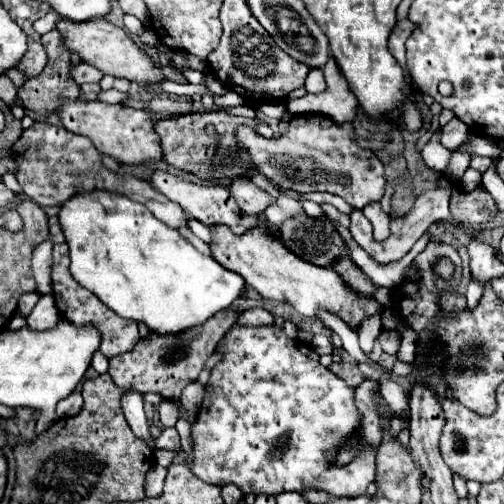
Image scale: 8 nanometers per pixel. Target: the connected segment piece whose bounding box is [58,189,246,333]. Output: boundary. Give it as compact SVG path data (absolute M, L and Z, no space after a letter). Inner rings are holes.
M94 189L94 191L88 191L88 193L76 193L72 195L68 201L62 203L60 207L60 213L58 213L58 219L60 219L60 227L62 227L62 233L66 237L66 243L68 243L68 249L70 249L70 273L72 277L88 291L92 291L106 307L110 307L116 315L124 317L124 319L132 319L132 321L144 321L152 331L156 333L180 333L192 325L200 325L200 321L206 321L208 317L212 317L214 313L218 313L220 309L228 309L242 293L242 287L246 285L244 277L240 277L238 273L232 273L228 269L224 269L218 261L214 261L212 257L208 255L202 255L200 251L196 251L176 229L160 223L148 209L144 209L144 205L128 199L128 197L122 197L118 193L108 193L108 191L100 191L100 189Z

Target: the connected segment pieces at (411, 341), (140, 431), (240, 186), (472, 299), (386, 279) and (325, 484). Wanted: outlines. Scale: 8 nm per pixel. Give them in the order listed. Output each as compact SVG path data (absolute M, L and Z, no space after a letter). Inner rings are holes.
M404 325L402 327L402 343L400 343L400 349L398 349L398 359L404 361L404 363L412 363L414 361L414 353L416 353L416 333L412 333L410 325Z
M136 391L134 393L126 393L124 399L122 399L122 409L124 409L126 421L132 427L134 435L140 437L140 439L144 439L144 441L150 441L152 435L150 435L150 427L148 427L146 415L144 415L142 395L136 393Z
M232 179L228 191L240 205L242 213L246 215L258 215L268 207L270 201L274 201L266 191L258 189L250 179Z
M470 281L468 291L466 291L466 299L468 299L468 303L466 303L466 311L472 311L472 309L478 305L480 297L482 297L482 287L476 285L474 281Z
M336 223L336 231L342 235L344 243L348 245L348 251L352 253L352 261L368 275L368 279L374 283L374 285L380 285L380 287L396 287L398 283L402 283L404 279L404 271L408 269L408 265L412 263L412 259L421 253L429 242L427 232L423 234L420 239L414 244L412 249L408 252L406 257L402 257L402 261L396 261L396 263L388 263L388 265L380 265L378 261L370 259L368 253L352 239L350 231L346 227L342 227L340 223Z
M232 325L230 331L226 333L226 337L218 343L218 353L220 353L220 361L214 365L214 369L210 371L210 379L208 379L208 385L204 387L204 405L200 405L200 411L198 411L198 419L196 423L192 425L192 439L194 439L194 449L192 449L192 473L206 481L206 483L214 483L214 485L236 485L238 489L244 491L244 495L248 493L268 493L268 495L278 495L278 493L284 493L284 491L302 491L304 487L316 487L316 489L324 489L332 495L338 495L338 497L358 497L358 495L364 495L366 493L366 487L368 483L374 481L374 471L376 471L376 463L374 463L374 457L376 457L376 449L364 449L360 451L354 461L352 461L352 469L336 469L334 467L334 455L336 455L336 449L340 449L340 445L344 441L348 441L348 437L360 427L360 415L356 413L356 407L354 407L354 387L348 387L342 379L338 379L330 369L322 367L320 361L318 361L318 353L302 343L302 341L296 341L296 339L288 339L280 327L276 325L270 325L270 327L254 327L254 325Z

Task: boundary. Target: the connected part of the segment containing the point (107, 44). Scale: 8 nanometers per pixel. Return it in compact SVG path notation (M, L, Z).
M60 17L60 21L56 23L56 31L60 31L62 35L62 45L70 51L70 53L78 53L80 59L96 69L100 69L106 75L114 75L114 77L126 77L130 81L136 81L140 87L154 87L160 89L160 83L166 81L166 77L162 75L162 69L148 57L148 53L144 49L140 49L124 29L94 17L90 21L70 21Z

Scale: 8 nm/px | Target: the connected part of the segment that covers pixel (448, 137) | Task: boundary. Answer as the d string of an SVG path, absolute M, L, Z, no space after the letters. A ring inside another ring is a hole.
M452 119L448 125L440 129L440 143L444 147L458 147L468 133L468 125L464 125L460 119Z

